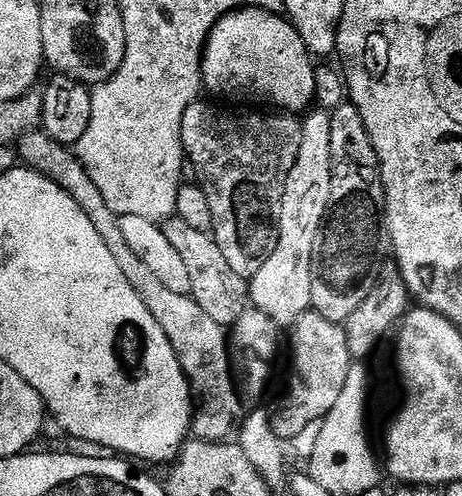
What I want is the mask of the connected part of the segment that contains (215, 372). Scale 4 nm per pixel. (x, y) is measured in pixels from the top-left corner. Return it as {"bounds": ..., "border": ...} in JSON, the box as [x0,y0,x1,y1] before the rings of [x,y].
{"bounds":[19,131,243,441],"border":[[[44,131],[24,133],[20,137],[19,147],[21,147],[20,160],[28,168],[59,183],[59,187],[63,187],[63,191],[67,191],[67,195],[71,195],[71,199],[75,199],[79,207],[83,207],[87,219],[95,223],[95,231],[99,231],[103,243],[107,243],[111,256],[119,262],[123,275],[127,275],[127,283],[135,287],[143,303],[147,303],[147,311],[155,315],[155,323],[163,327],[163,335],[167,335],[183,367],[185,377],[189,380],[189,392],[193,394],[195,408],[191,426],[192,436],[198,441],[229,441],[243,417],[243,410],[241,411],[243,397],[235,381],[233,385],[233,369],[229,366],[231,345],[227,340],[227,329],[215,323],[190,295],[179,295],[176,291],[169,290],[147,268],[147,263],[143,263],[143,259],[139,259],[135,251],[131,251],[122,229],[119,228],[117,213],[111,211],[111,207],[107,207],[107,199],[103,199],[99,187],[95,187],[95,179],[87,175],[83,163],[72,148],[59,144]]]}

